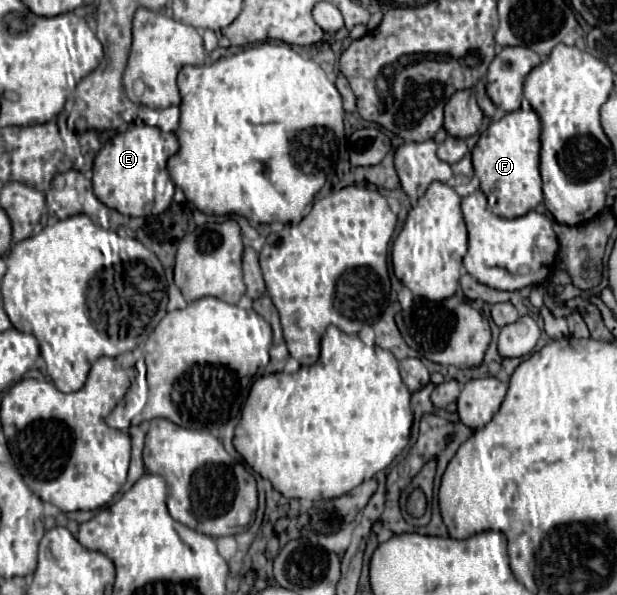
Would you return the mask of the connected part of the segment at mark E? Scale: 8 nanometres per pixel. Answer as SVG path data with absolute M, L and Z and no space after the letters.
M130 124L124 133L118 133L94 159L94 195L108 207L122 215L142 217L158 215L173 202L175 185L166 169L168 159L179 149L177 137L162 134L158 127Z

